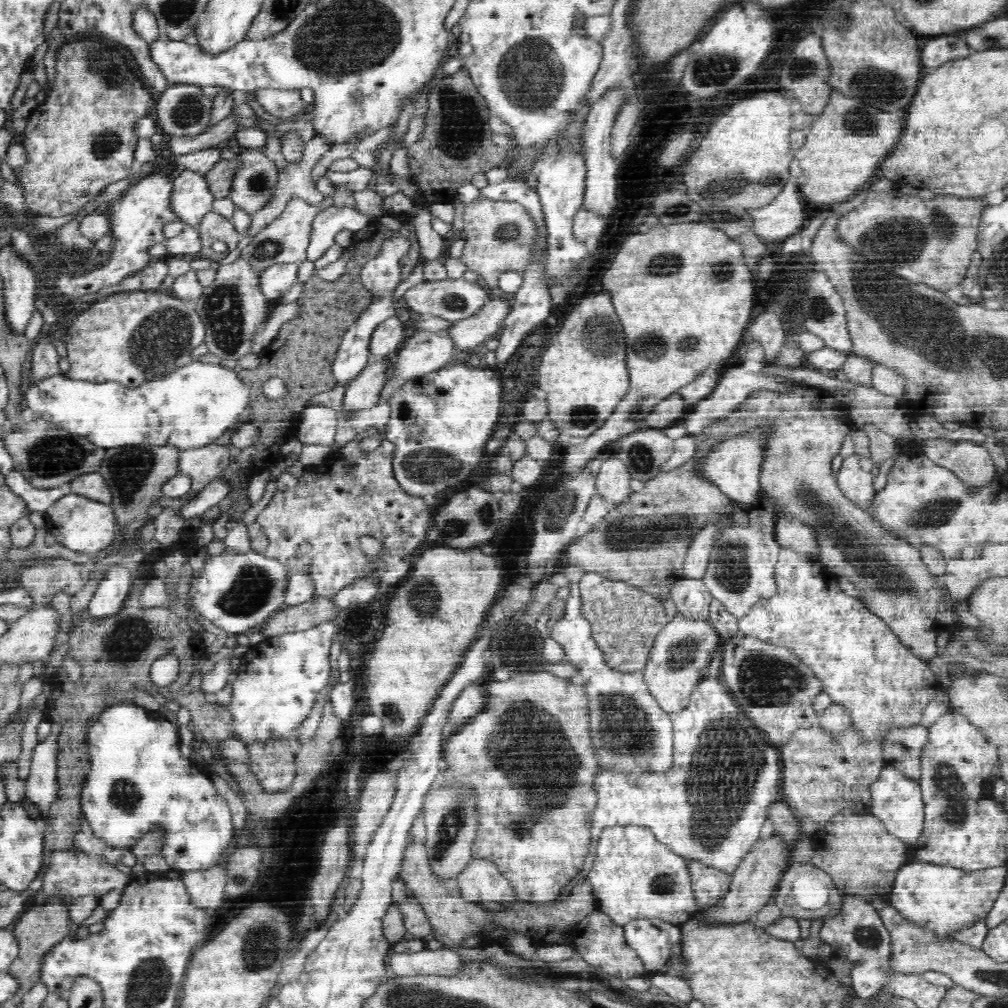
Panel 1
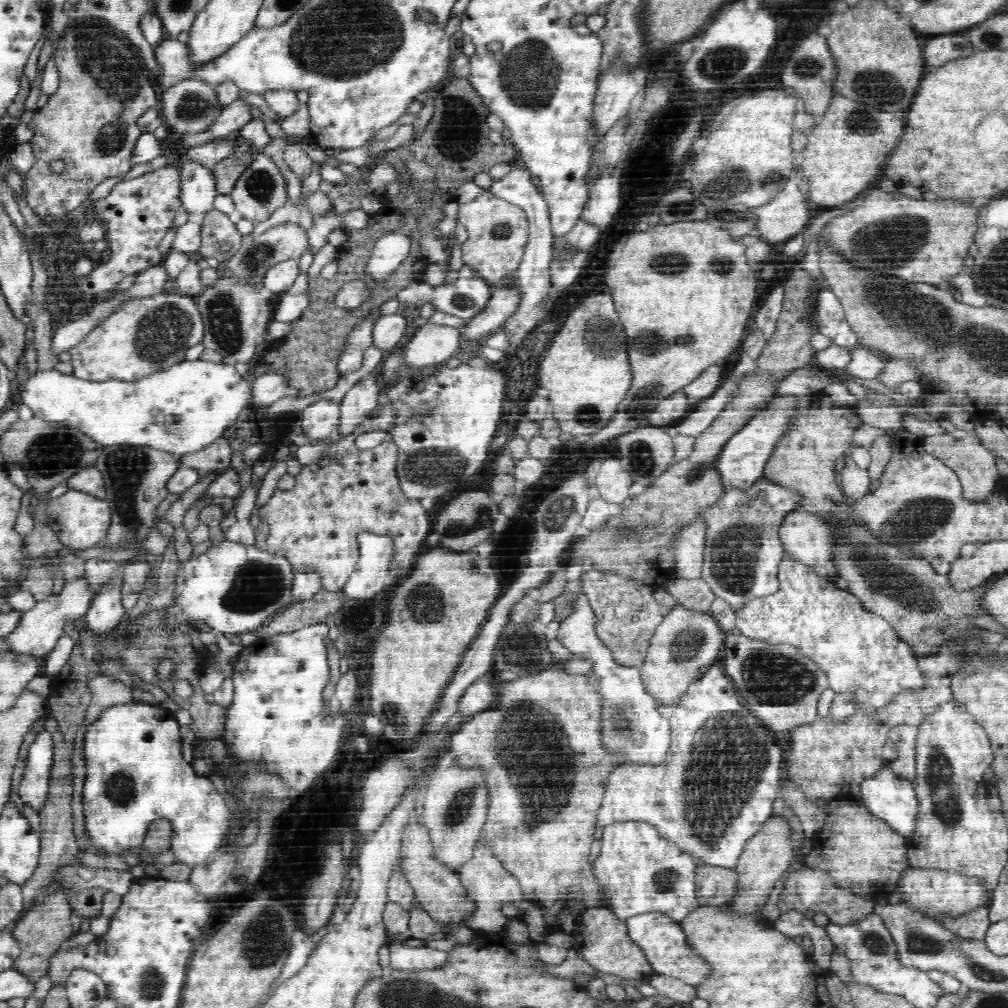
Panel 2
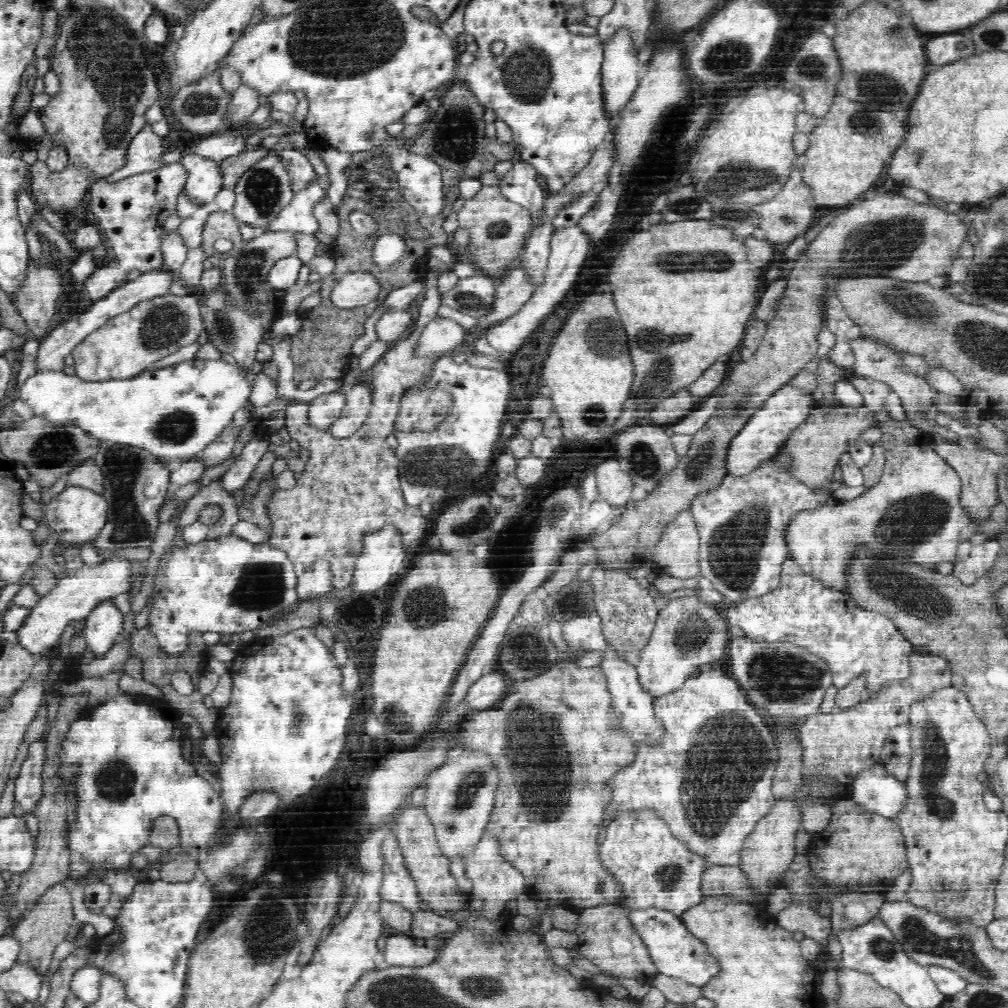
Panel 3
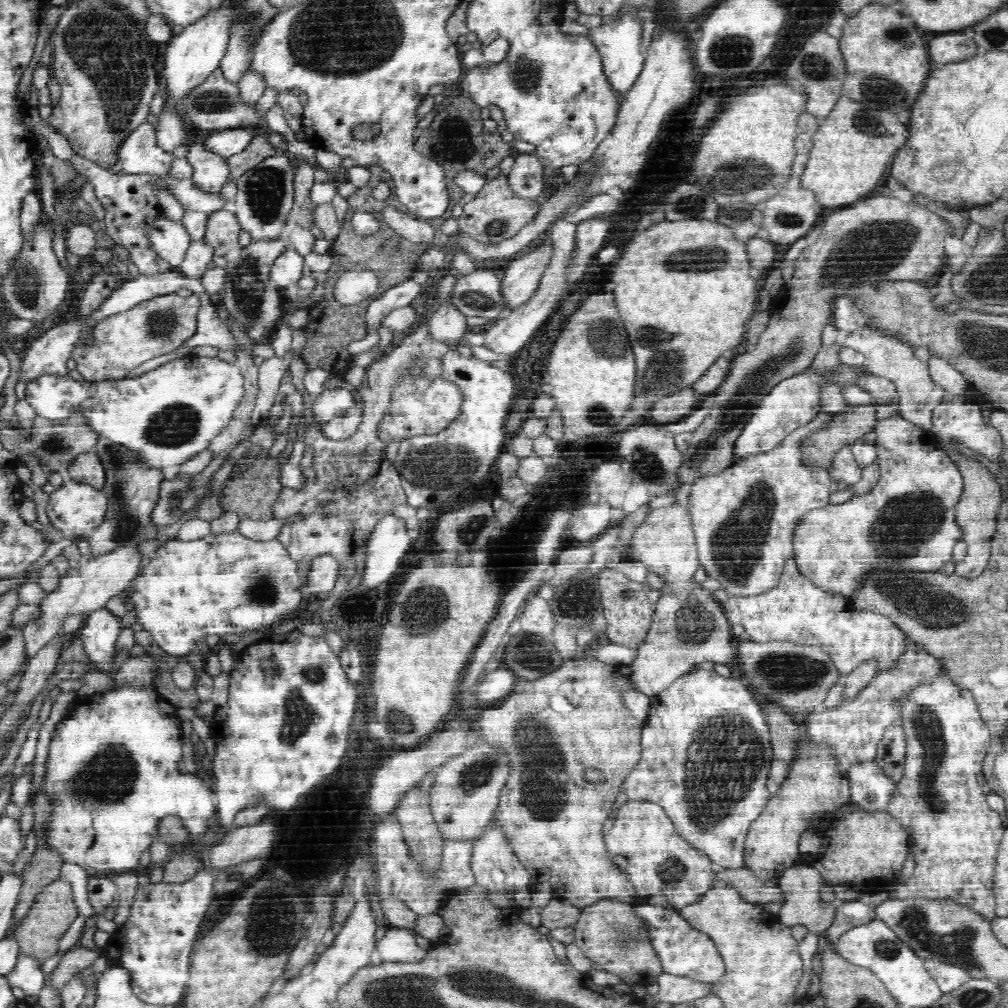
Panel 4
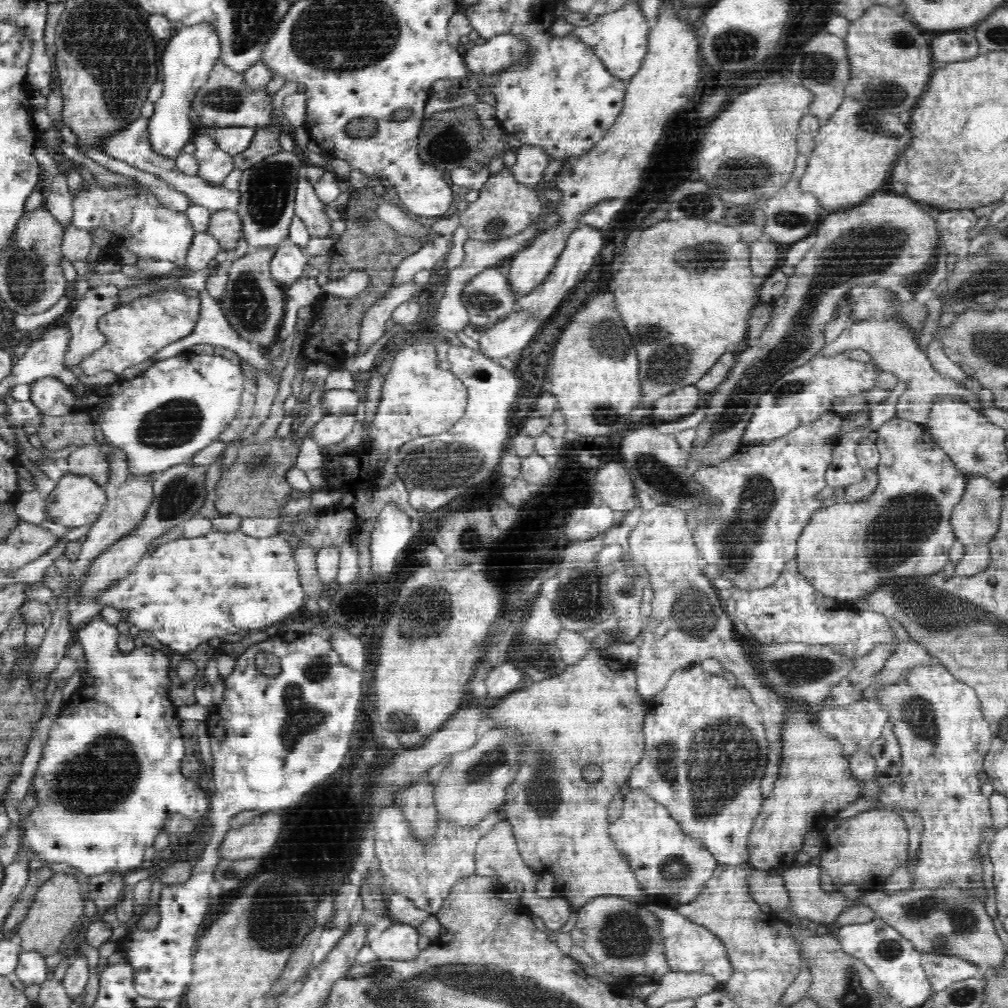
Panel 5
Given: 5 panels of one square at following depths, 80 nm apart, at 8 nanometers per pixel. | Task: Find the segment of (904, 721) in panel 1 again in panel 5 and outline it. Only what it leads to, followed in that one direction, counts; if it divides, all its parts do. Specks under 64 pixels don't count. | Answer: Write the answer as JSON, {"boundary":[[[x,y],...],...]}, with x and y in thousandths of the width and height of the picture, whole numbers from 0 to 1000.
{"boundary":[[[789,555],[781,557],[766,581],[756,585],[726,585],[719,595],[719,606],[728,618],[738,617],[751,637],[800,640],[823,640],[825,645],[851,656],[871,639],[889,642],[891,635],[881,620],[880,612],[865,606],[851,606],[840,597],[820,592],[807,582],[791,563]]]}

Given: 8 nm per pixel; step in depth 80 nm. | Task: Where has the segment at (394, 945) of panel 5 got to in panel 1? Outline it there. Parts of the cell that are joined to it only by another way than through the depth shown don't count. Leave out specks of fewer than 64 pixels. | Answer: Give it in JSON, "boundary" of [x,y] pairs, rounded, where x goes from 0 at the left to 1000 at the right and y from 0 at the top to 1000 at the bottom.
{"boundary":[[[421,939],[410,945],[386,946],[386,958],[391,967],[405,969],[406,967],[437,967],[440,969],[457,966],[460,963],[458,951],[452,943],[440,940],[428,942]]]}

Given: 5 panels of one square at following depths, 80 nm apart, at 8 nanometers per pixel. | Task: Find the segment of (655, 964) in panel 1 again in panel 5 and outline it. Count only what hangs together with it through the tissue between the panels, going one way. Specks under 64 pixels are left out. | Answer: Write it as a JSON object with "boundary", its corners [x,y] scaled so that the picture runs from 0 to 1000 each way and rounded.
{"boundary":[[[645,897],[645,899],[641,898],[641,904],[646,905],[653,912],[655,935],[660,940],[660,947],[667,963],[694,964],[698,967],[706,967],[713,976],[726,970],[728,961],[726,961],[720,939],[705,923],[683,913],[671,902]]]}

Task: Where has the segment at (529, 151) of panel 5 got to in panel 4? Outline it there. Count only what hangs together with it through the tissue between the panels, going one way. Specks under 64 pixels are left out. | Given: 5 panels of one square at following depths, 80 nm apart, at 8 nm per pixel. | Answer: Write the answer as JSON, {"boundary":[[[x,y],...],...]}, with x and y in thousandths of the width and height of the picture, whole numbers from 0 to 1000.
{"boundary":[[[516,153],[503,177],[508,188],[516,195],[533,199],[538,194],[538,187],[540,187],[540,181],[538,180],[540,168],[530,154]]]}

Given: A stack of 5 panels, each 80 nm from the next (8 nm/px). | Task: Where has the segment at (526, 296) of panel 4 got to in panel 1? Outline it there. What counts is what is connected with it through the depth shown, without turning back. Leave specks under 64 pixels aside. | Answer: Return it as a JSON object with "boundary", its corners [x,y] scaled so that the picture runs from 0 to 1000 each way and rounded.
{"boundary":[[[485,296],[482,302],[467,314],[457,318],[451,318],[442,328],[443,332],[452,341],[452,349],[461,349],[475,342],[479,342],[481,337],[486,336],[494,321],[502,315],[506,309],[506,304],[502,296]]]}

